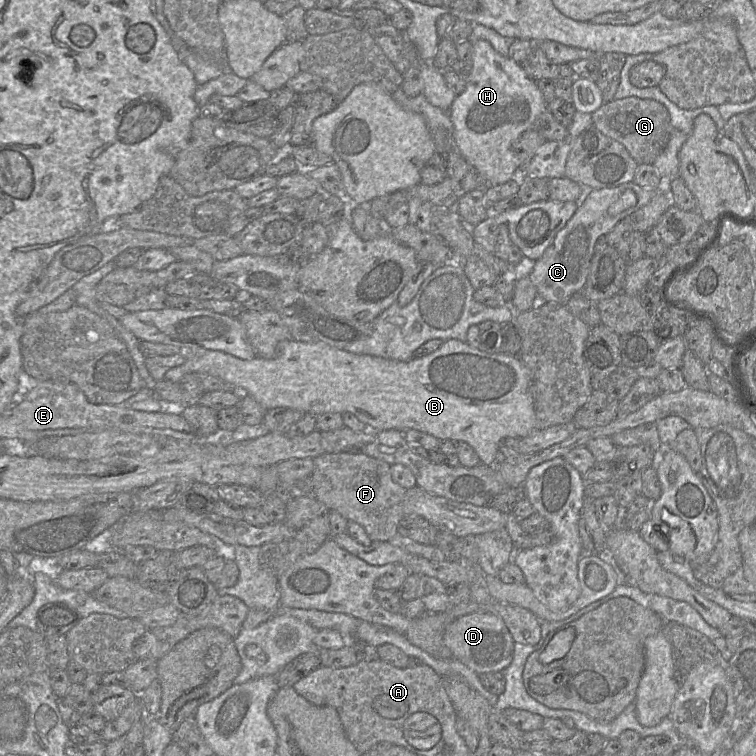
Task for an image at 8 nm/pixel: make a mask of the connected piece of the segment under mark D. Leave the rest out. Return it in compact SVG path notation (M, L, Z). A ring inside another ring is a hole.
M470 613L454 619L443 640L453 657L477 674L501 672L513 660L515 641L502 618L492 613Z

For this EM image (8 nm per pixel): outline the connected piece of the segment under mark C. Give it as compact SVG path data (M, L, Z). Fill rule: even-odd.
M633 181L608 188L584 188L577 210L559 230L542 256L533 264L530 279L541 301L564 304L573 294L580 292L586 283L596 242L618 222L646 205L659 189L647 189Z

